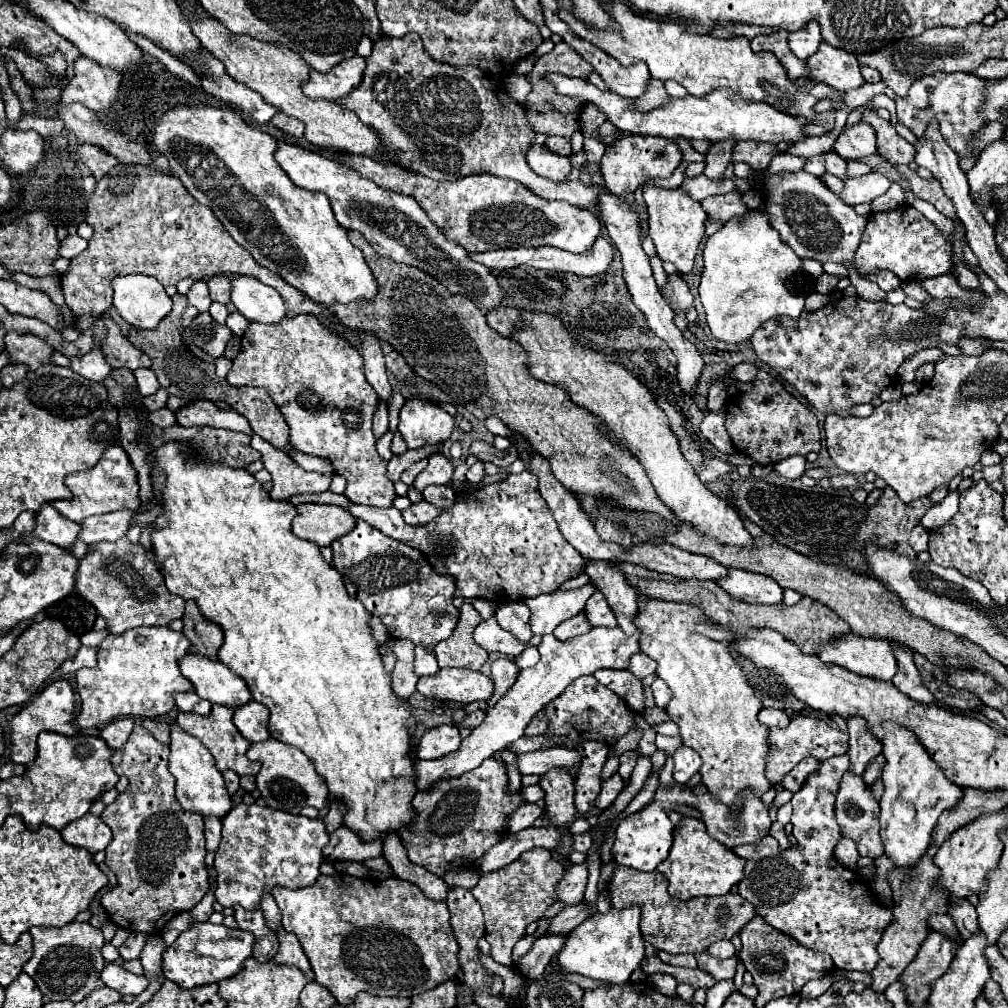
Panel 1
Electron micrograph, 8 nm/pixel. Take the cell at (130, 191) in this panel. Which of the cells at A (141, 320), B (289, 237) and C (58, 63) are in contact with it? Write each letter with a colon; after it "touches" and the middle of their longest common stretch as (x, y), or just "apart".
A: touches (132, 274)
B: touches (244, 246)
C: apart

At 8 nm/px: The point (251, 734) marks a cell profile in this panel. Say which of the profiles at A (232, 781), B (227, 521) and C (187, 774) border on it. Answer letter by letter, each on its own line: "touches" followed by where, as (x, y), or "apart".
A: apart
B: touches (268, 714)
C: apart

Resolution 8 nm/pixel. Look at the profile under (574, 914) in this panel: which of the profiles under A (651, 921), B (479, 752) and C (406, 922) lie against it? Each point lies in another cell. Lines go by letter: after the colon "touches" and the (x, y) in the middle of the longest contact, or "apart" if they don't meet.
A: apart
B: apart
C: apart

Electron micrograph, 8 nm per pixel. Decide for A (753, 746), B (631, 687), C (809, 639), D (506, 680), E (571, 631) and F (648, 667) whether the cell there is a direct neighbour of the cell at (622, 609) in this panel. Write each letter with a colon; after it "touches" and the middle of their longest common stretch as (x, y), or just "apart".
A: touches (637, 614)
B: apart
C: touches (625, 579)
D: apart
E: apart
F: apart

